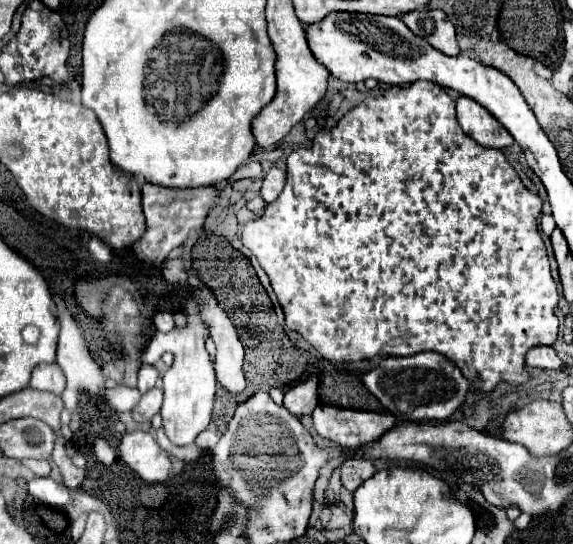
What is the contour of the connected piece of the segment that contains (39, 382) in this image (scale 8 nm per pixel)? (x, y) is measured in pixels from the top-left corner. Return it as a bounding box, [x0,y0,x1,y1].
[31,364,65,394]

